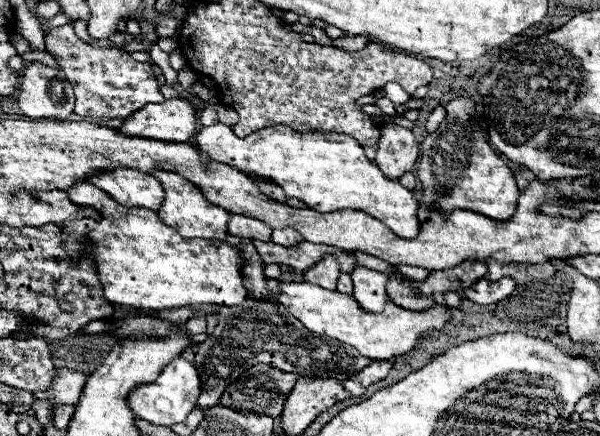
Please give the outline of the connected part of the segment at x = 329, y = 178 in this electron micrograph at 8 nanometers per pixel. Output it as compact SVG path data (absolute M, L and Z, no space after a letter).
M217 122L213 126L201 128L191 138L191 144L199 150L203 164L213 160L229 164L251 178L275 182L289 198L299 198L317 212L325 214L343 208L361 210L381 220L405 240L415 238L421 226L417 218L419 204L415 202L415 190L407 190L399 182L385 178L379 166L369 162L361 146L347 134L295 132L289 126L277 124L247 138L237 138L229 126Z

